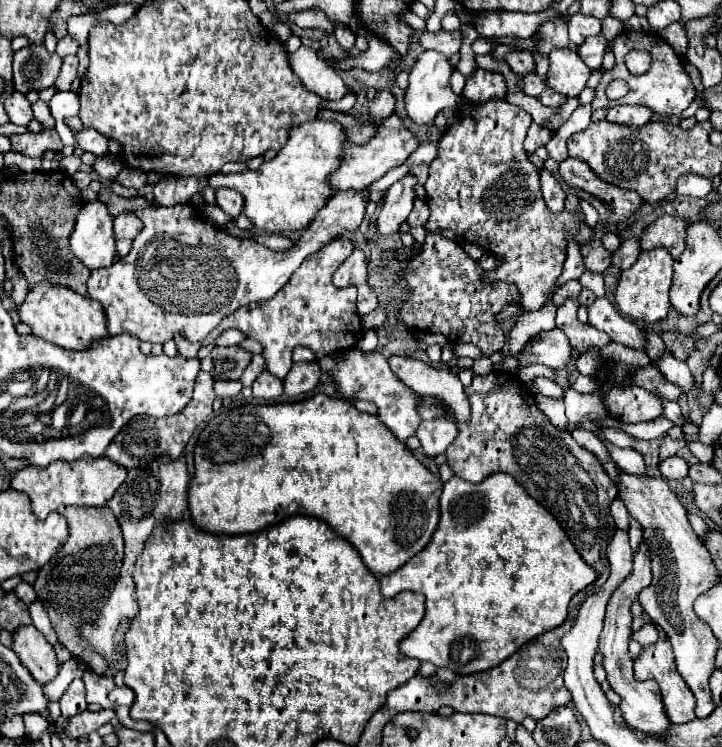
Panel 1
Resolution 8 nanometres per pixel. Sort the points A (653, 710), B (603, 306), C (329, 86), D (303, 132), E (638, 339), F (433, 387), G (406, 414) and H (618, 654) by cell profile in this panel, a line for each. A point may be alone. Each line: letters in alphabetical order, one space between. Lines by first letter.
A H
B E
C
D
F
G

